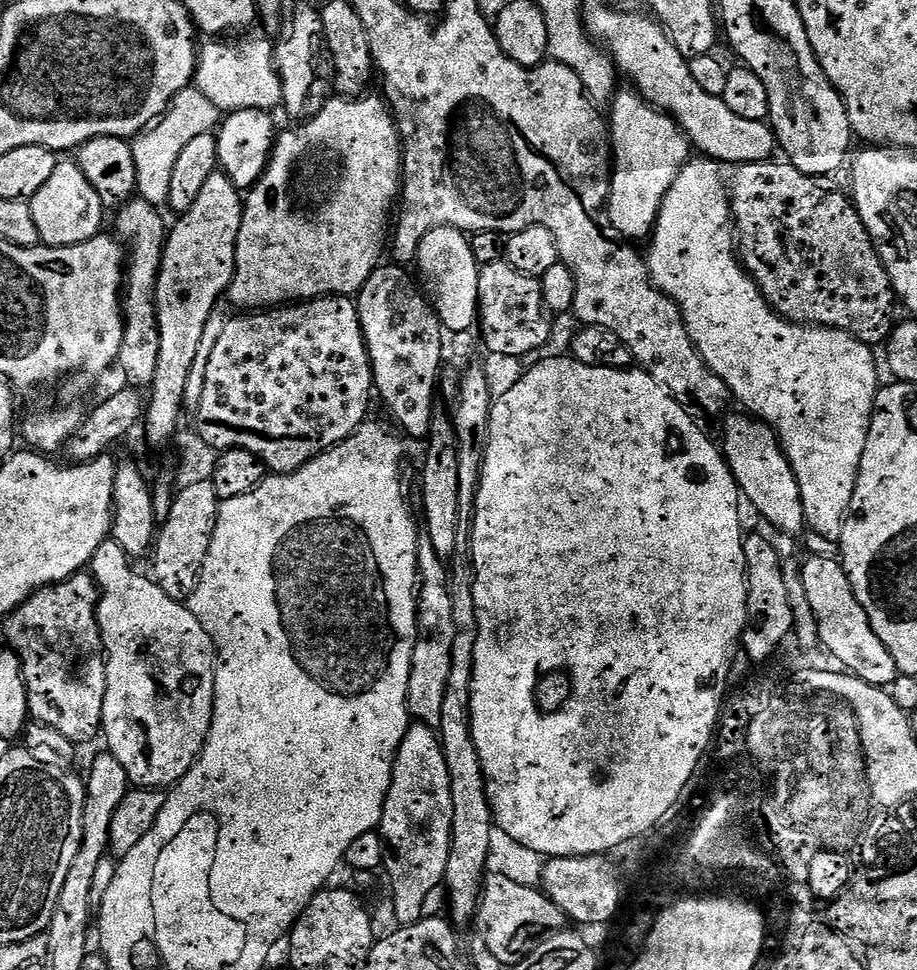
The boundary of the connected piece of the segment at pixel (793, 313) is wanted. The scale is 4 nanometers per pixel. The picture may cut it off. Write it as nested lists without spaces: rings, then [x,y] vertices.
[[[765,162],[763,164],[742,164],[735,169],[736,188],[734,184],[734,220],[740,223],[738,228],[738,256],[742,261],[745,272],[755,280],[760,293],[768,300],[768,305],[784,319],[792,324],[807,324],[809,326],[819,326],[822,328],[837,328],[843,332],[849,332],[854,338],[861,340],[863,344],[869,346],[883,345],[891,336],[894,321],[897,319],[896,308],[898,309],[898,297],[892,288],[890,274],[884,268],[883,262],[876,249],[862,218],[858,214],[855,203],[847,191],[839,192],[836,189],[835,179],[827,176],[807,176],[800,173],[789,162]]]

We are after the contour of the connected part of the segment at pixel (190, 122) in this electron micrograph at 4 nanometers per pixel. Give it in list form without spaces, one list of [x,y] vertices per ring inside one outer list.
[[[189,86],[179,92],[159,123],[135,137],[132,144],[138,166],[137,187],[142,199],[157,206],[167,205],[174,170],[178,166],[178,158],[181,157],[182,150],[186,150],[186,146],[194,138],[198,138],[198,134],[215,133],[221,124],[220,108],[214,106],[214,102],[210,102],[210,98],[206,98],[206,94],[202,94],[199,88]]]

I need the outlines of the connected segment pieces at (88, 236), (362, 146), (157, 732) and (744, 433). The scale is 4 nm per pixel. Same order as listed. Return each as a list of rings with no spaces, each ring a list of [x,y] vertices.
[[[75,162],[57,163],[54,174],[46,186],[38,190],[30,201],[35,225],[38,226],[40,244],[50,248],[65,248],[71,244],[81,244],[101,235],[104,224],[105,197],[86,178],[79,164]]]
[[[368,94],[363,98],[331,98],[332,100],[322,104],[311,119],[296,126],[293,132],[279,133],[276,147],[272,150],[272,158],[268,162],[264,175],[257,180],[256,185],[250,189],[244,200],[244,222],[240,227],[236,243],[236,273],[226,293],[227,299],[232,299],[240,310],[268,310],[273,306],[314,300],[321,296],[352,296],[359,293],[370,278],[370,274],[381,263],[380,251],[383,248],[385,251],[386,233],[390,228],[388,211],[391,208],[393,211],[394,201],[402,192],[402,141],[387,103],[379,95],[378,97],[372,95]]]
[[[109,538],[105,540],[103,546],[92,556],[90,565],[91,575],[96,577],[96,584],[100,587],[100,606],[96,610],[96,618],[100,621],[100,636],[104,640],[104,651],[106,653],[106,663],[108,665],[108,689],[106,690],[106,702],[104,703],[104,722],[102,725],[103,739],[108,739],[107,751],[116,756],[126,770],[129,781],[133,785],[141,788],[155,788],[157,790],[167,789],[169,786],[178,784],[180,779],[190,771],[200,751],[204,748],[204,743],[208,740],[208,732],[212,729],[212,711],[216,705],[216,665],[218,657],[216,655],[216,643],[206,634],[202,622],[194,618],[191,608],[187,603],[175,600],[167,596],[155,579],[139,576],[135,572],[133,561],[118,546],[116,541]]]
[[[740,414],[744,416],[732,416],[729,415],[727,417],[728,425],[725,426],[724,432],[724,444],[722,443],[722,451],[724,454],[724,461],[728,463],[728,469],[732,472],[732,477],[736,479],[737,486],[740,487],[740,495],[743,497],[745,501],[748,500],[750,503],[756,507],[756,512],[761,516],[762,519],[765,520],[768,524],[773,524],[774,527],[777,528],[780,532],[789,532],[790,535],[796,536],[800,531],[805,531],[806,525],[804,522],[804,511],[802,510],[802,494],[798,490],[798,478],[794,478],[794,470],[790,466],[790,462],[788,461],[788,456],[784,453],[784,447],[780,445],[780,439],[776,437],[775,430],[768,424],[765,424],[763,420],[751,415],[751,414]]]

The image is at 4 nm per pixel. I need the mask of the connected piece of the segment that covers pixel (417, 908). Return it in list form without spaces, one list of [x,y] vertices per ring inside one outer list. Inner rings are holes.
[[[420,721],[411,723],[403,736],[392,763],[392,780],[383,806],[383,818],[379,831],[385,840],[388,857],[385,859],[385,871],[390,878],[392,888],[392,910],[399,927],[414,925],[424,918],[424,906],[428,894],[443,885],[446,863],[449,862],[449,846],[452,841],[453,795],[450,794],[449,767],[446,766],[444,747],[439,733],[428,724]]]

